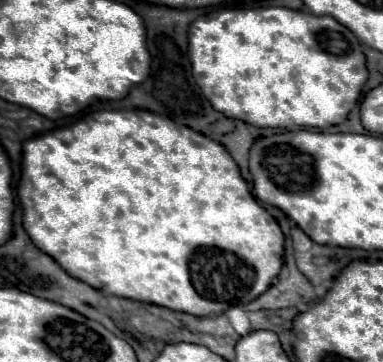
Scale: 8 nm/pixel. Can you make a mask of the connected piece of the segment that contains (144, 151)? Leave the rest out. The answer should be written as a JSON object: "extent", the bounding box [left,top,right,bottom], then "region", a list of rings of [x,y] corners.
{"extent":[19,110,285,316],"region":[[[101,110],[91,112],[67,128],[59,128],[37,138],[31,138],[23,144],[23,176],[19,182],[19,200],[23,206],[23,228],[31,236],[33,244],[45,254],[51,254],[67,274],[103,290],[105,294],[149,302],[165,306],[169,310],[193,314],[193,316],[217,316],[223,314],[233,304],[247,304],[261,296],[281,272],[283,266],[283,242],[285,236],[277,220],[253,198],[249,184],[243,180],[239,166],[229,156],[223,144],[187,128],[175,124],[169,116],[153,114],[149,110]]]}

